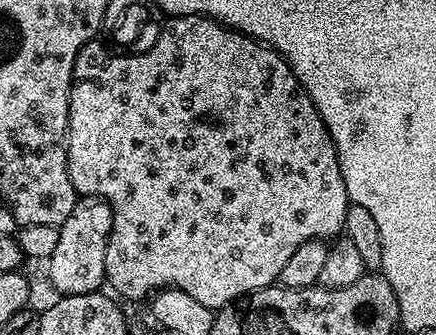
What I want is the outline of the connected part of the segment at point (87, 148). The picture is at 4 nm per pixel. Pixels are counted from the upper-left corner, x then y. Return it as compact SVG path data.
M173 16L170 17L168 21L169 23L162 28L161 35L154 40L153 46L147 47L142 54L125 54L122 58L109 58L106 62L97 62L98 43L96 41L88 42L88 44L82 48L81 55L77 58L77 63L73 69L73 87L69 90L69 129L65 136L65 167L71 176L71 184L77 189L78 195L104 198L113 210L113 230L105 242L105 281L108 289L112 291L118 299L126 300L125 298L130 298L131 301L137 302L140 298L146 297L145 299L148 299L154 292L168 288L187 292L187 296L192 296L194 300L199 300L199 304L203 304L209 310L216 312L220 310L222 306L227 306L231 302L244 299L256 290L262 290L265 286L274 285L281 277L283 264L287 264L287 260L291 260L295 248L307 244L312 238L329 240L334 236L340 235L342 231L344 231L347 208L351 203L347 188L343 184L343 172L339 168L337 149L333 143L333 138L327 132L327 128L323 124L323 120L315 108L315 104L305 95L305 91L301 88L301 83L298 82L297 77L293 75L293 69L285 63L284 58L282 58L273 47L266 46L264 42L256 42L253 38L249 37L248 34L230 30L229 27L221 25L221 23L215 21L213 18Z

